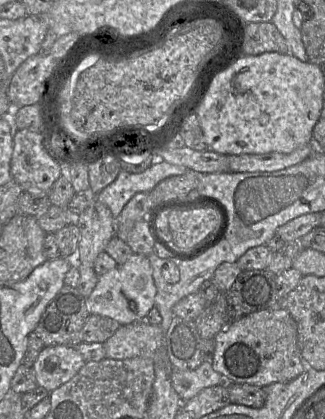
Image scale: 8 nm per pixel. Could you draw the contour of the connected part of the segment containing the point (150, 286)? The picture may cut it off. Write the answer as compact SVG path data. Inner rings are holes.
M134 253L124 264L117 265L98 277L94 290L86 299L86 307L89 315L109 317L121 325L127 325L145 320L148 312L155 306L156 294L149 256Z

